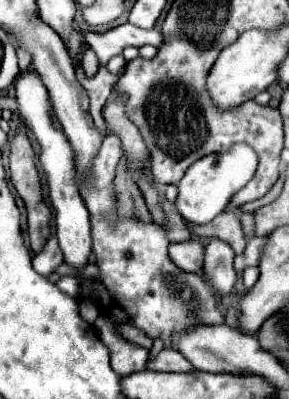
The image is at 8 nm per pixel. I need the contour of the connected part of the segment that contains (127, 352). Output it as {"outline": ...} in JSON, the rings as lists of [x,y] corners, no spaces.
{"outline":[[[99,315],[95,319],[95,327],[99,331],[101,341],[111,351],[111,367],[113,367],[115,373],[119,373],[121,377],[125,377],[125,375],[131,375],[131,373],[137,373],[137,371],[145,369],[145,363],[149,359],[149,351],[143,349],[143,347],[139,347],[139,345],[133,345],[133,343],[125,341],[117,333],[119,325],[113,323],[111,317]]]}

